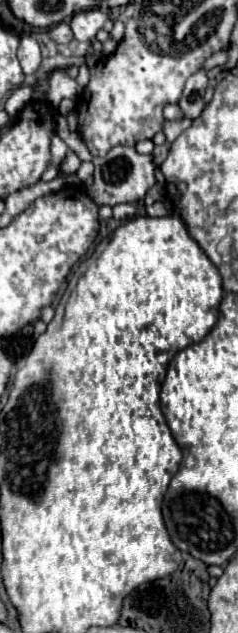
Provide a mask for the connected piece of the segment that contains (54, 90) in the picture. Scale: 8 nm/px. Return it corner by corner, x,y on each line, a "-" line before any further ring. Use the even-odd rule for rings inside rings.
59,67
59,69
53,71
49,85
51,85
51,89
49,89
47,101
49,101
55,109
59,107
59,101
61,101
63,97
71,97
71,99
75,101
75,99
81,95
81,89
79,89
77,81
73,81
63,67

